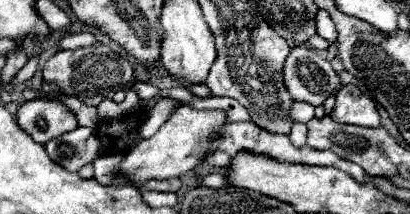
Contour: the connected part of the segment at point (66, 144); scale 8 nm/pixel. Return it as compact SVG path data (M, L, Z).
M77 127L75 131L47 141L43 147L51 161L67 171L79 171L83 165L93 163L101 153L99 137L95 135L95 129L89 127Z

